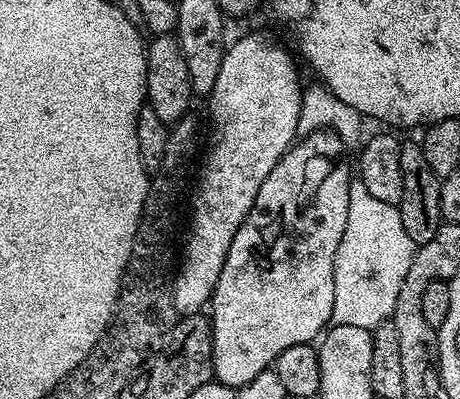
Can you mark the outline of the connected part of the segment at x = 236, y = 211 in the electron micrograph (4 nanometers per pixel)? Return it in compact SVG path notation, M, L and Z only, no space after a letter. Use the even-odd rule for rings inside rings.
M244 35L227 44L222 69L218 69L218 81L214 81L212 94L206 99L212 110L212 144L208 147L208 156L203 156L198 171L200 184L197 182L194 187L196 200L192 203L192 228L188 231L184 256L179 256L175 268L173 289L177 316L199 315L211 304L218 277L222 277L222 265L226 265L226 253L230 253L230 241L234 241L234 233L242 229L242 221L246 221L246 213L250 213L254 197L258 197L258 189L262 189L262 181L270 177L270 169L278 165L297 138L298 113L304 92L300 71L296 68L297 60L289 51L283 51L264 35Z

